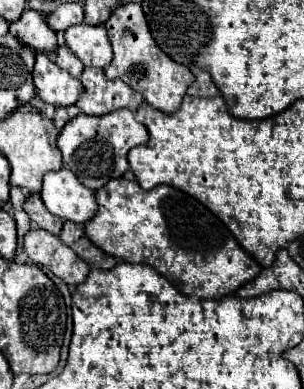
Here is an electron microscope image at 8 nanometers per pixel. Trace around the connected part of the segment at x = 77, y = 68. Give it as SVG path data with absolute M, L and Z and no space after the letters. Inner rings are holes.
M60 35L60 45L58 45L58 59L56 59L56 65L58 67L62 67L64 71L68 71L72 77L76 77L78 79L78 75L82 73L82 69L84 69L84 65L82 65L82 61L64 45L64 41L62 41L62 35Z

